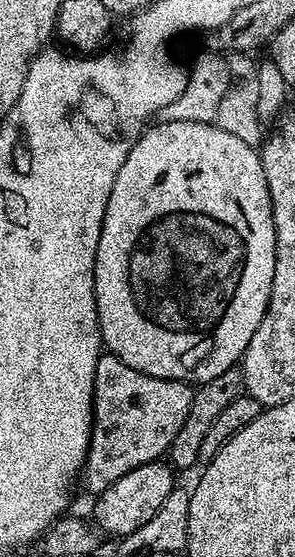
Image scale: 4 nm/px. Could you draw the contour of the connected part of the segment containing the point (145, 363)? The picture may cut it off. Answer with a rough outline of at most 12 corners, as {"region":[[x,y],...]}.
{"region":[[149,125],[94,288],[107,353],[199,384],[274,280],[257,147]]}

